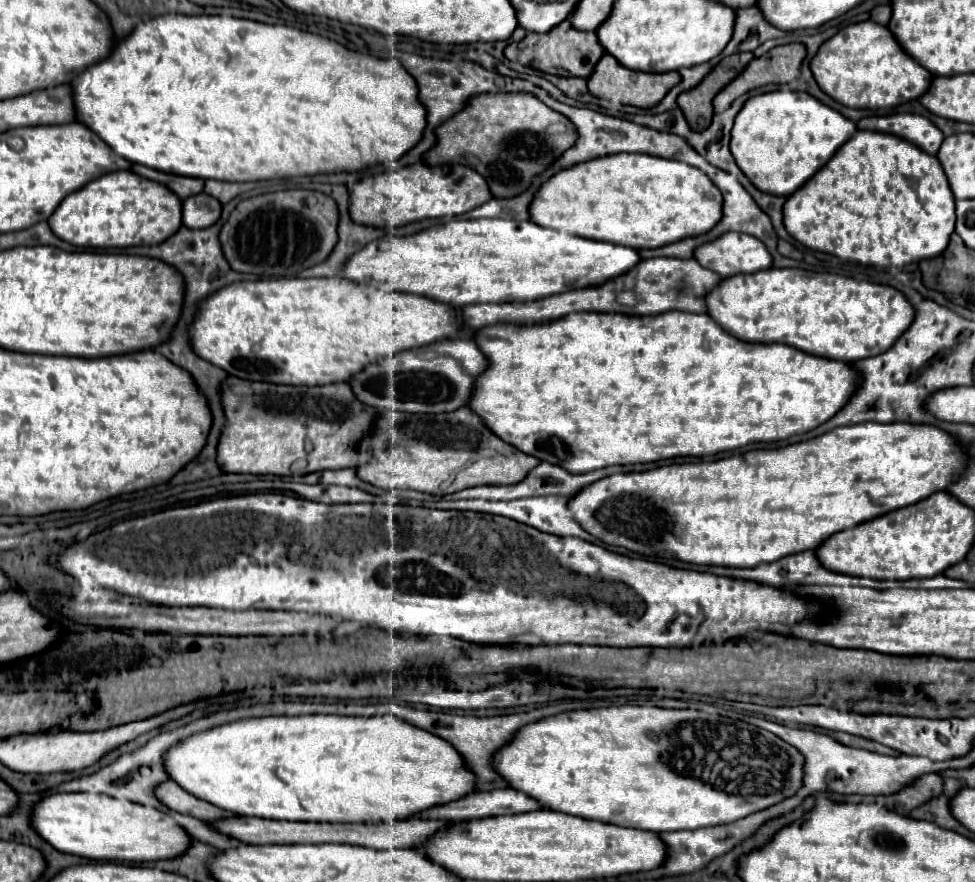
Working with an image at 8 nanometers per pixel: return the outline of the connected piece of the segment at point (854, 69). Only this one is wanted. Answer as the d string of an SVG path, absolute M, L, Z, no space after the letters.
M860 22L824 42L810 62L818 86L850 108L892 108L920 98L932 84L932 74L910 58L894 34L876 22Z

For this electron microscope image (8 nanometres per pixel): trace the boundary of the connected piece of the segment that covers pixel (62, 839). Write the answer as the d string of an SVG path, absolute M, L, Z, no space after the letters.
M50 794L30 812L30 828L60 852L118 862L152 862L174 858L188 848L188 834L160 812L98 794Z

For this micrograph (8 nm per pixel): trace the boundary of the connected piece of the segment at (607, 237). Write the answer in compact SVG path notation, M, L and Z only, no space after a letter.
M620 152L550 176L536 190L528 214L544 228L642 250L708 232L722 218L722 194L704 172L684 162Z

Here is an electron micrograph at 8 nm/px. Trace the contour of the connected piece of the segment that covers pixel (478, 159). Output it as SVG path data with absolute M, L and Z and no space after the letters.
M528 92L476 94L468 98L464 110L442 122L434 134L436 144L422 160L434 166L448 162L470 164L470 168L486 178L490 192L498 198L510 198L524 192L532 176L540 174L576 140L572 122Z

